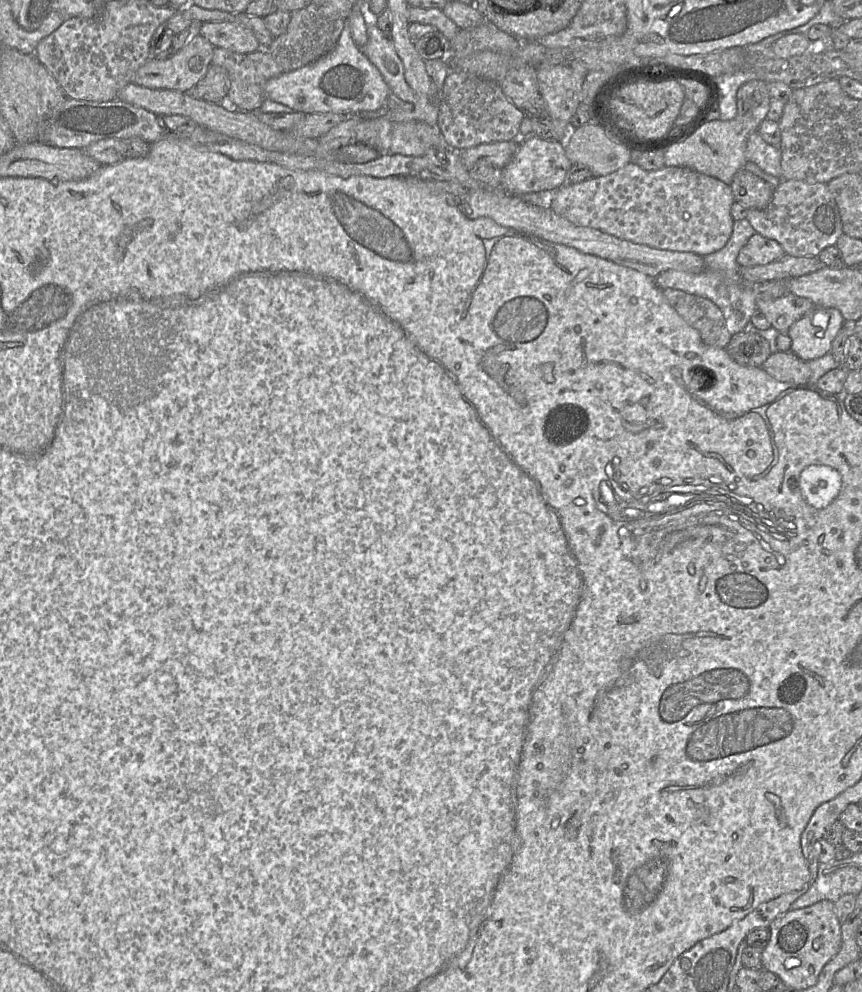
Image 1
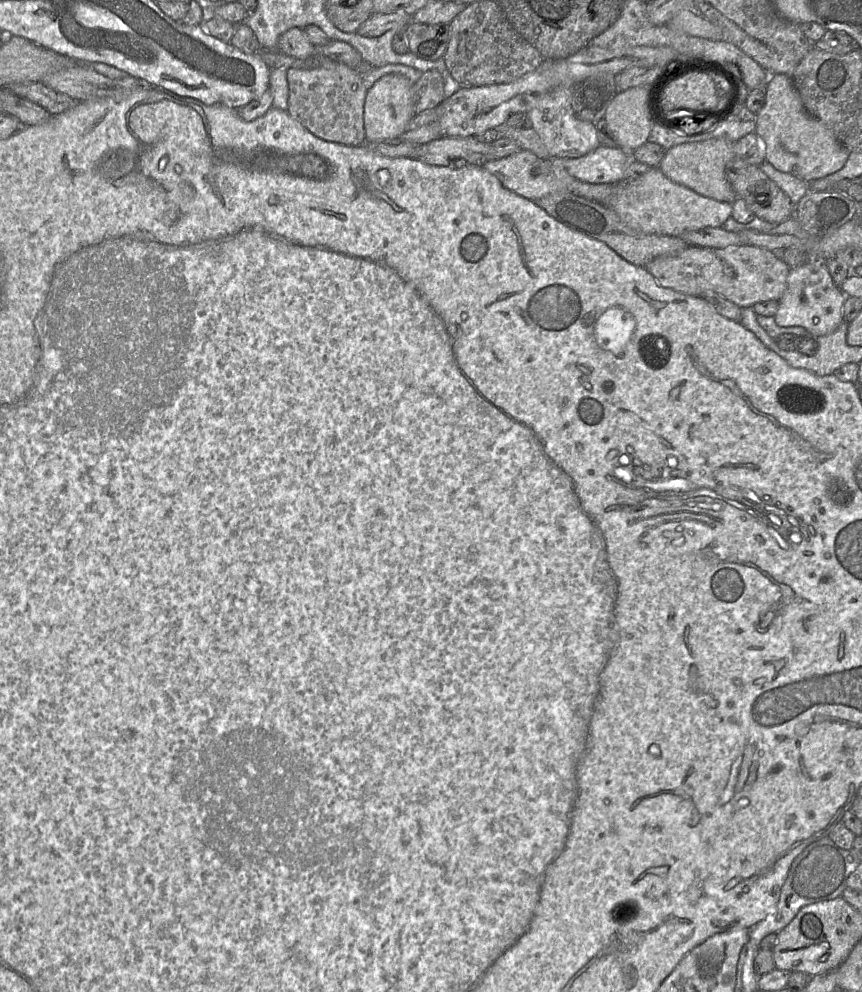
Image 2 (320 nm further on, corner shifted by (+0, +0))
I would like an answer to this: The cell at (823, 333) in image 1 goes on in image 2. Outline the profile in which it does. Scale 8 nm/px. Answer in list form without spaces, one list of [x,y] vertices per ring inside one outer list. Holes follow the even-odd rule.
[[[808,261],[789,271],[786,290],[778,301],[774,315],[775,323],[780,327],[800,326],[814,338],[830,334],[843,321],[842,312],[846,297],[834,283],[824,261]]]

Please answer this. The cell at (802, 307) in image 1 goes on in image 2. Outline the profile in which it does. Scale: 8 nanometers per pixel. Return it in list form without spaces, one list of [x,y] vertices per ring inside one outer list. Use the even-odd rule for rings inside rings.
[[[745,244],[722,249],[689,245],[679,254],[659,256],[644,267],[662,287],[690,296],[715,292],[741,308],[768,300],[779,301],[791,270],[778,252]]]

